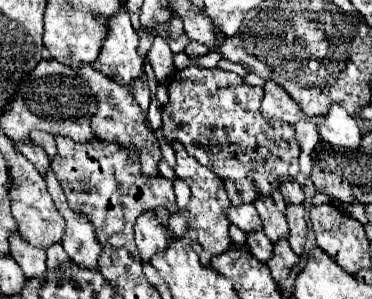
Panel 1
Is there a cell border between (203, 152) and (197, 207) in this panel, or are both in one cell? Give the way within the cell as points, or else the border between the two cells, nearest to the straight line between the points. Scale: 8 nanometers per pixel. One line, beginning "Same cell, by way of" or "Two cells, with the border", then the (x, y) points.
Two cells, with the border (171, 143), (172, 140), (179, 140), (190, 156), (196, 158), (200, 164), (203, 164), (218, 175), (218, 178), (224, 183), (231, 205)

